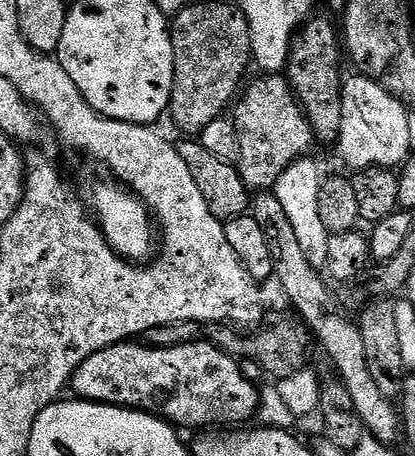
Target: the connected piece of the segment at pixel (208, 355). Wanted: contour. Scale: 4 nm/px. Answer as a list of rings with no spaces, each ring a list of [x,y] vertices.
[[[198,339],[192,345],[176,345],[175,347],[163,347],[156,349],[154,345],[148,343],[122,343],[112,345],[106,349],[101,349],[95,355],[91,355],[83,364],[77,368],[71,378],[71,393],[74,398],[83,401],[94,401],[100,405],[120,405],[123,409],[138,409],[140,413],[150,413],[152,417],[160,417],[162,421],[168,421],[174,427],[185,429],[197,429],[200,425],[209,425],[205,427],[237,427],[249,416],[253,417],[258,412],[261,395],[258,386],[252,380],[244,377],[244,368],[242,362],[236,357],[229,357],[222,349],[216,349],[210,345],[208,340]]]

